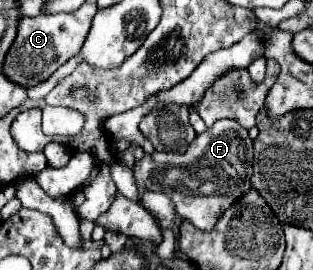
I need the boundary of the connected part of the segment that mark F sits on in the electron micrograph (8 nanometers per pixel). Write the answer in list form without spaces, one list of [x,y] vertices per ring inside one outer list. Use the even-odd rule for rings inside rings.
[[[220,119],[202,135],[196,135],[186,153],[144,155],[132,171],[140,193],[144,189],[156,189],[168,195],[182,219],[190,221],[196,229],[212,231],[222,213],[252,189],[252,155],[252,139],[248,137],[248,131],[242,125],[236,125],[236,121]],[[204,183],[214,189],[212,195],[200,193]]]

